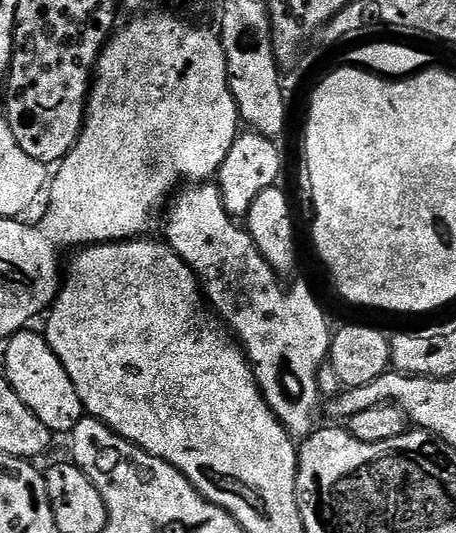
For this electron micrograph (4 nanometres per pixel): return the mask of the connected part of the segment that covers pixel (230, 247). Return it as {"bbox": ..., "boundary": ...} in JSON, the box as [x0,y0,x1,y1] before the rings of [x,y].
{"bbox":[167,182,333,438],"boundary":[[[196,182],[185,187],[171,201],[167,216],[168,247],[174,249],[190,265],[207,303],[242,345],[256,376],[256,384],[264,395],[264,401],[271,406],[277,420],[294,438],[311,436],[318,424],[316,407],[322,403],[316,375],[319,367],[328,360],[328,351],[332,349],[333,329],[328,328],[328,316],[324,313],[323,306],[304,284],[296,284],[293,288],[283,288],[280,285],[281,277],[272,269],[270,262],[266,262],[247,227],[240,225],[239,228],[236,225],[239,223],[226,210],[220,197],[220,189],[215,183]]]}

